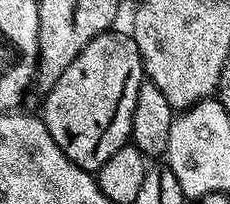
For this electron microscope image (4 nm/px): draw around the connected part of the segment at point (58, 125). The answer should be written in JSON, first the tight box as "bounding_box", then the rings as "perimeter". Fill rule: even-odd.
{"bounding_box":[43,29,143,173],"perimeter":[[[110,29],[91,40],[43,99],[47,133],[72,163],[90,173],[96,173],[115,149],[130,142],[135,97],[143,81],[139,45],[132,34],[117,30]]]}

